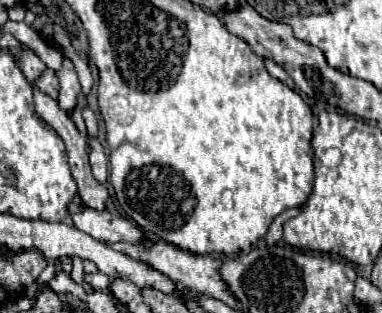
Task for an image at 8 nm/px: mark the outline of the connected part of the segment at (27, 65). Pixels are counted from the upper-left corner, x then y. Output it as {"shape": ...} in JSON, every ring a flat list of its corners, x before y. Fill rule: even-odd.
{"shape":[[29,49,21,51,21,55,19,55,17,61,19,61,19,67,21,67,21,71,23,71,23,75,27,77,29,83,35,83,39,79,41,71,47,69,47,65,33,51,29,51]]}

